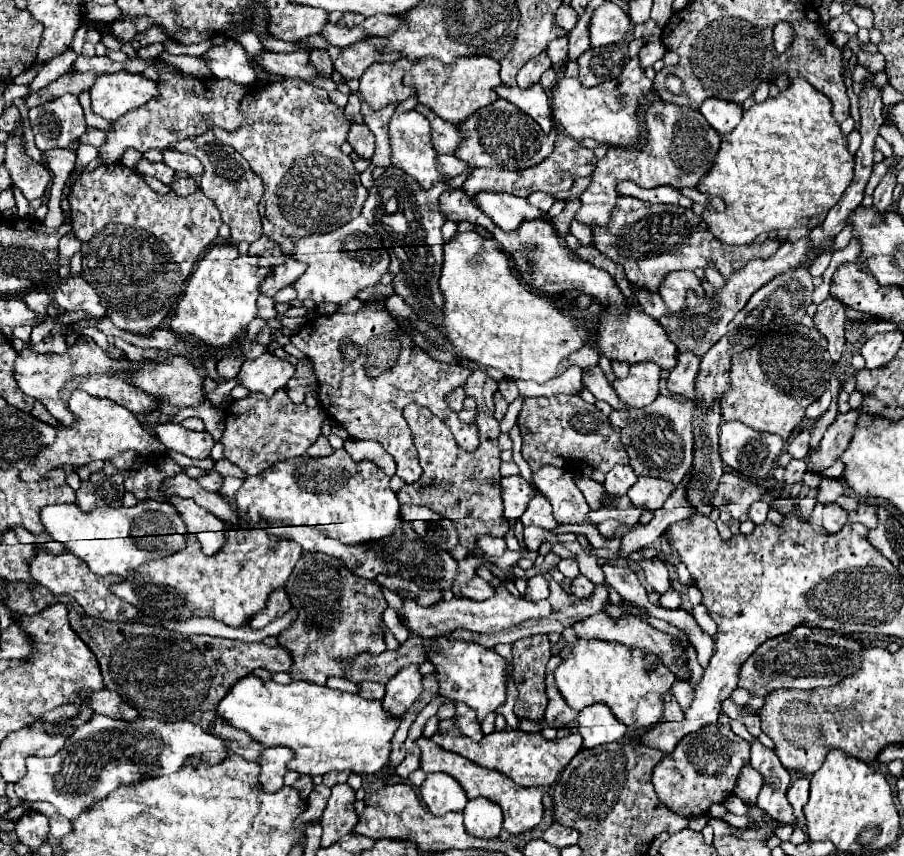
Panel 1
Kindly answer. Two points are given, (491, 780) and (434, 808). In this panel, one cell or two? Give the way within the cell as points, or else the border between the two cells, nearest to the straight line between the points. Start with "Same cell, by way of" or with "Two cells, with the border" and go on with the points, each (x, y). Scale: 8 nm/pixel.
Two cells, with the border (427, 774), (442, 772), (451, 775), (456, 781), (460, 782), (469, 800)

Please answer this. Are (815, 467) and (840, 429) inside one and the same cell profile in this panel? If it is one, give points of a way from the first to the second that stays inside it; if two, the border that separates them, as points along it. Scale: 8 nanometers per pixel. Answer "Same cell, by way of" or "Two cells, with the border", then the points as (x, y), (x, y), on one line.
Same cell, by way of (833, 433)

